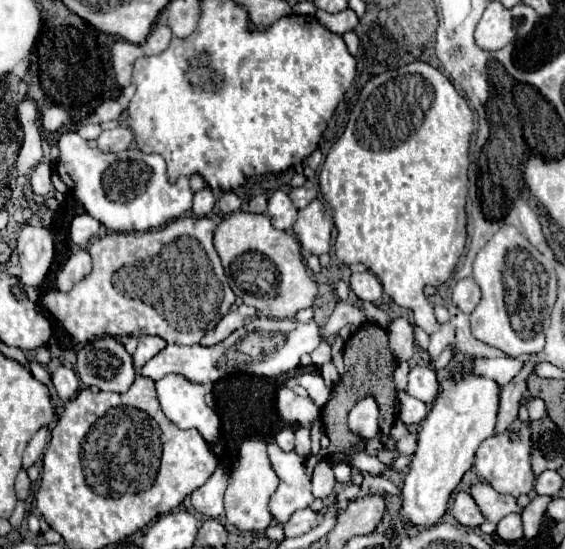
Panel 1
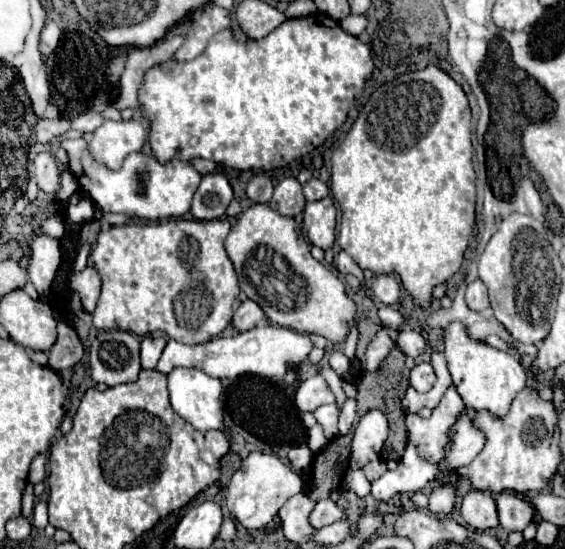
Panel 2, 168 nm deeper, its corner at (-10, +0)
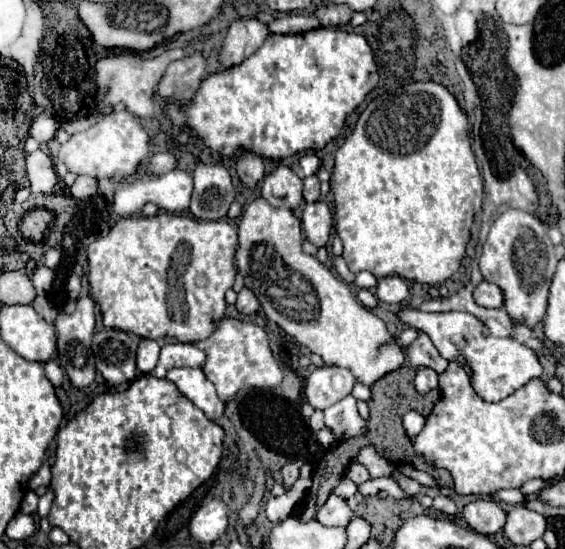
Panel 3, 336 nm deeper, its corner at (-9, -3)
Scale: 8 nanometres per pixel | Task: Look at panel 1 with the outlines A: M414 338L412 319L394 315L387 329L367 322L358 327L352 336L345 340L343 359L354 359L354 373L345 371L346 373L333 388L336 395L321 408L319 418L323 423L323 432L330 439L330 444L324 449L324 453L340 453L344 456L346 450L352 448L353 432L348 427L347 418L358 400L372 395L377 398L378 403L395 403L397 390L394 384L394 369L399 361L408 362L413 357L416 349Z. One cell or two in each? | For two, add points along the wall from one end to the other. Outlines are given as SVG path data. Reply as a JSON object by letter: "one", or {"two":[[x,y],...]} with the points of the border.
{"A":{"two":[[385,329],[389,349],[399,360]]}}

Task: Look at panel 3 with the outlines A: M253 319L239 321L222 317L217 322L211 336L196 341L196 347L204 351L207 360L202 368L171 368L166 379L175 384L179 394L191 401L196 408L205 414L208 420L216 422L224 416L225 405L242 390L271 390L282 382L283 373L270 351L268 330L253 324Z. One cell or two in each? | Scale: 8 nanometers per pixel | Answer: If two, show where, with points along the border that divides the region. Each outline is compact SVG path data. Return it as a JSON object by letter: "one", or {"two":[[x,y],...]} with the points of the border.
{"A":{"two":[[201,368],[203,374],[214,385],[218,397],[225,403]]}}

